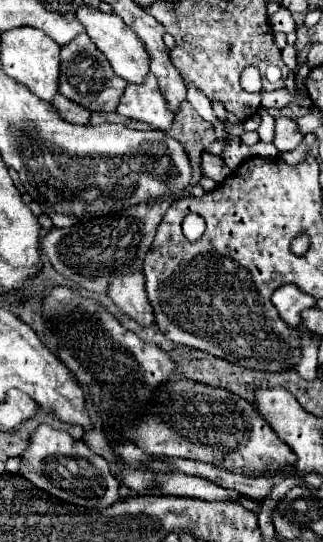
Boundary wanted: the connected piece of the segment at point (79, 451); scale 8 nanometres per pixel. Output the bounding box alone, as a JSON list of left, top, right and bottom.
[20,424,120,510]

